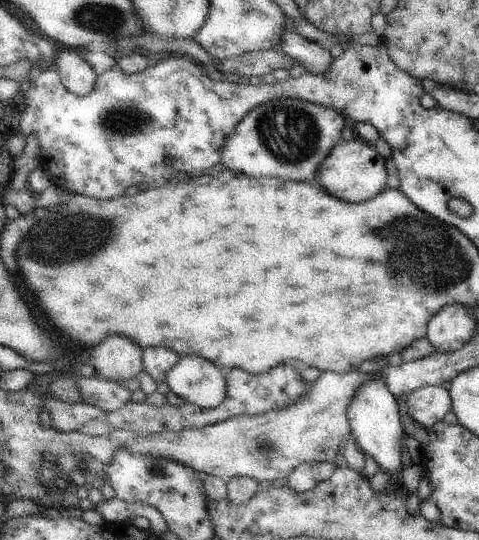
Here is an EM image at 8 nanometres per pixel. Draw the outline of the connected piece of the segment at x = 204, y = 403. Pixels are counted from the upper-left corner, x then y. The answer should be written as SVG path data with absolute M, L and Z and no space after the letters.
M182 357L167 375L169 388L186 402L205 410L220 407L226 395L225 371L204 357Z

